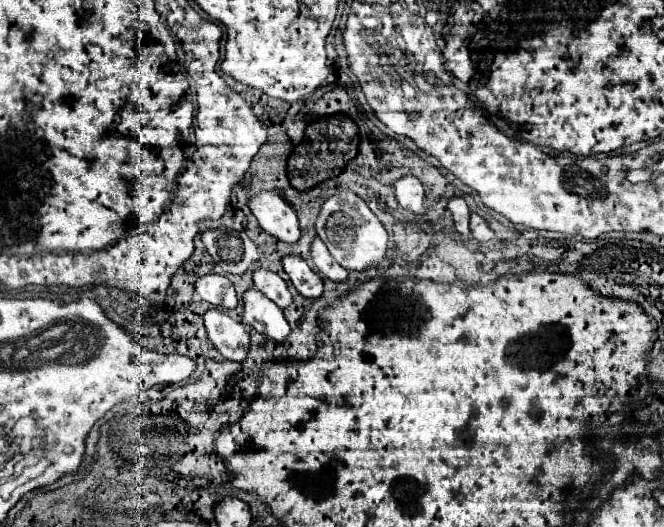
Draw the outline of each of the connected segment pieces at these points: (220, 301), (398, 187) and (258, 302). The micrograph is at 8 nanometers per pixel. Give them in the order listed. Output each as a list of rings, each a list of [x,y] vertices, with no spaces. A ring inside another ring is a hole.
[[[207,274],[195,282],[195,292],[209,304],[223,308],[223,310],[233,310],[237,306],[237,296],[233,284],[225,276],[217,274]]]
[[[403,176],[393,184],[397,202],[413,212],[413,214],[425,214],[425,188],[415,176]]]
[[[255,288],[247,290],[243,294],[243,304],[245,304],[243,310],[245,324],[265,334],[267,338],[275,340],[277,344],[283,344],[289,338],[291,328],[283,316],[283,310],[277,308],[265,294],[261,294]]]

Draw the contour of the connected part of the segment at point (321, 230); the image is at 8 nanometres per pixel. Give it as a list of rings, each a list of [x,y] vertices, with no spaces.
[[[341,190],[333,194],[321,208],[317,218],[317,236],[325,242],[331,256],[347,270],[365,272],[373,264],[379,264],[387,254],[389,234],[379,222],[379,218],[369,210],[369,206],[353,192]]]

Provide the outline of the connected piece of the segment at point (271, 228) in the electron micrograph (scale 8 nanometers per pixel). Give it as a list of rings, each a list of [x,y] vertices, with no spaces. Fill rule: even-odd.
[[[261,192],[249,198],[249,208],[259,220],[261,228],[285,244],[295,244],[301,238],[295,210],[277,194]]]

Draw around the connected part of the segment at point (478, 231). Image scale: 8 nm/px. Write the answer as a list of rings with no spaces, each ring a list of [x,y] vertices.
[[[471,214],[471,232],[479,242],[489,242],[495,238],[495,232],[489,228],[489,224],[479,214]]]

